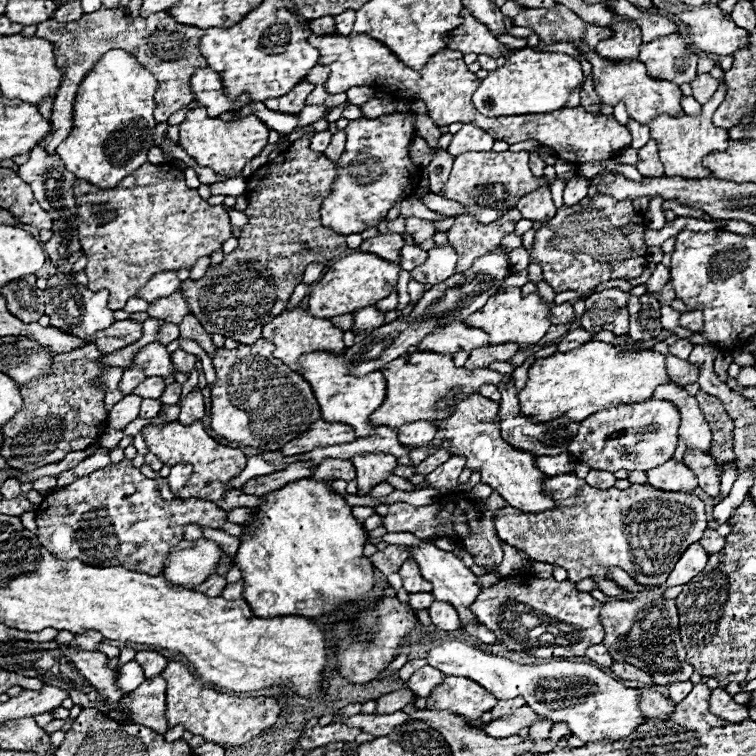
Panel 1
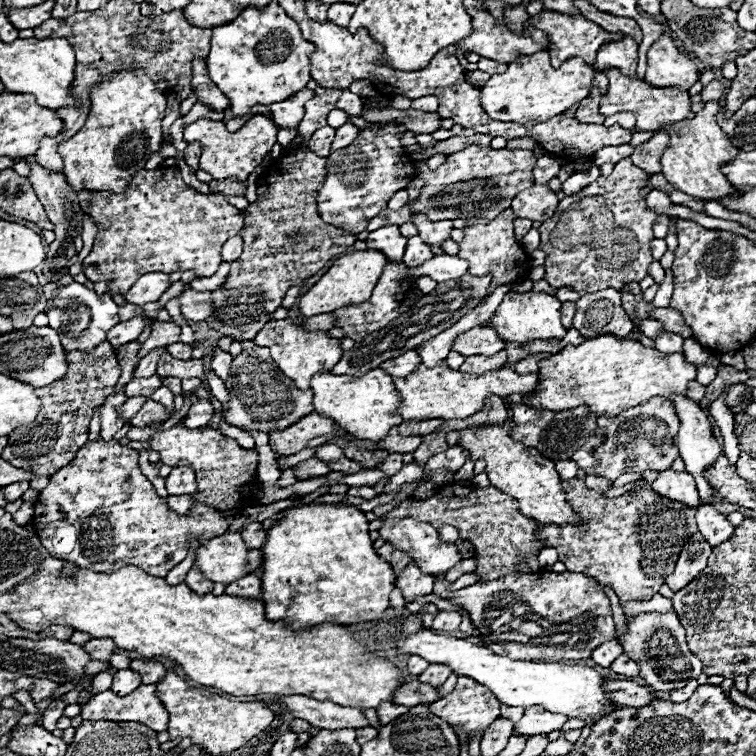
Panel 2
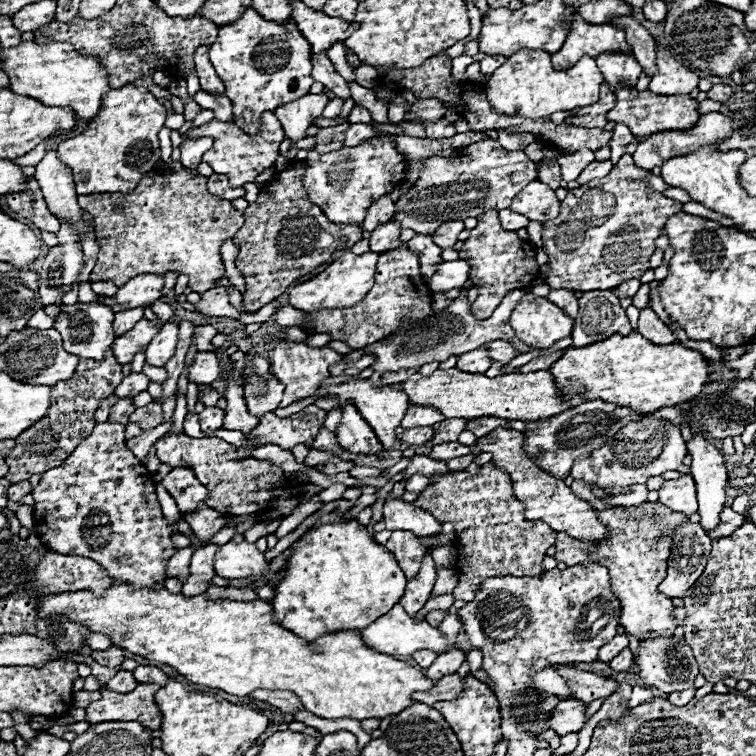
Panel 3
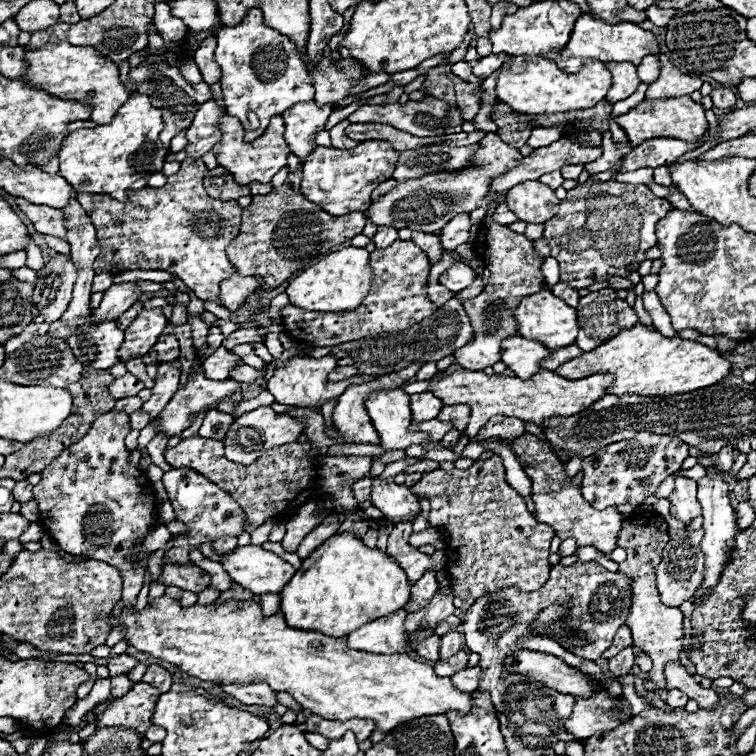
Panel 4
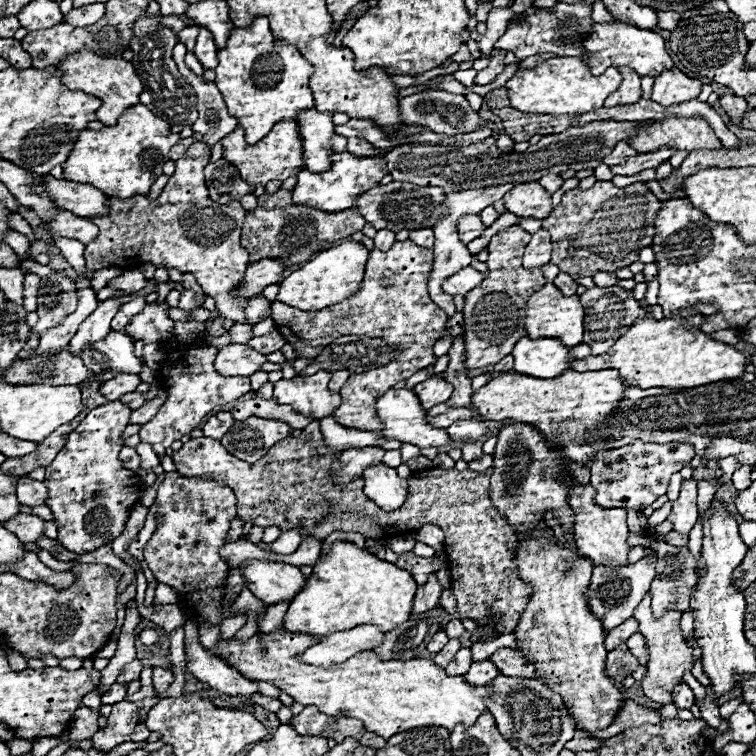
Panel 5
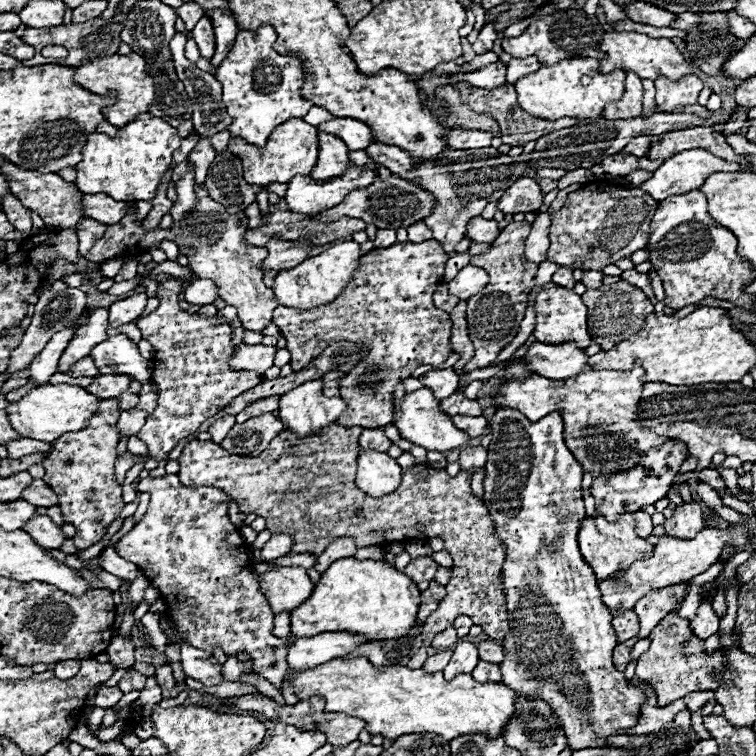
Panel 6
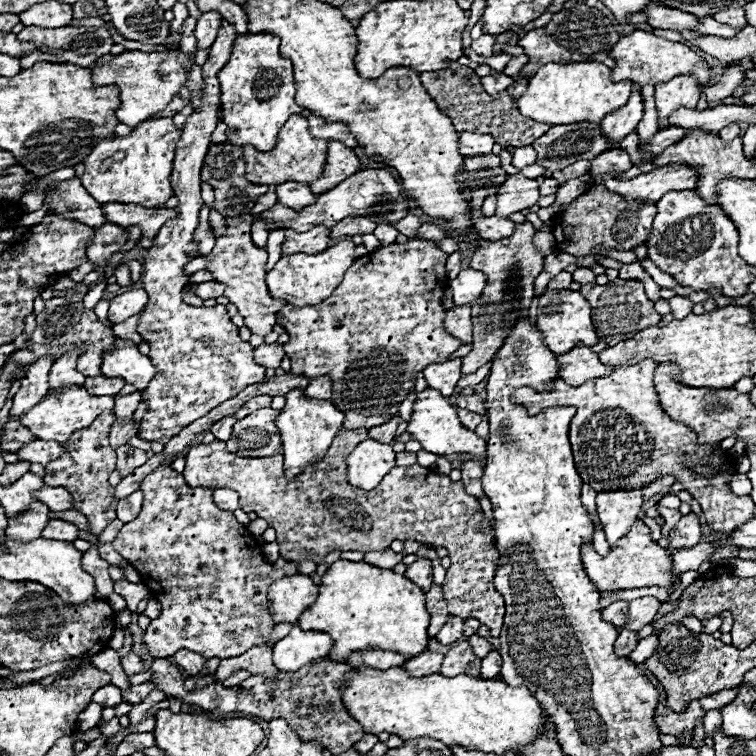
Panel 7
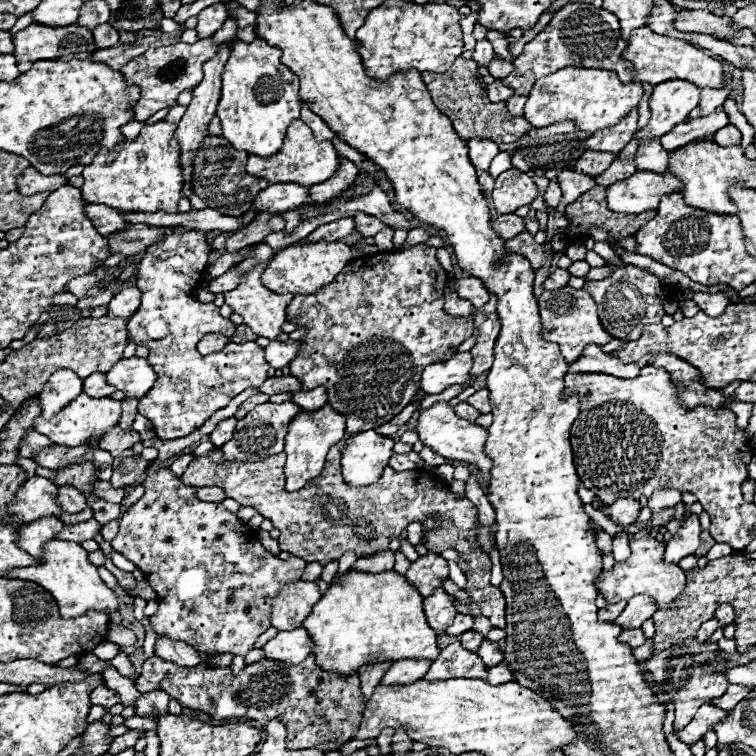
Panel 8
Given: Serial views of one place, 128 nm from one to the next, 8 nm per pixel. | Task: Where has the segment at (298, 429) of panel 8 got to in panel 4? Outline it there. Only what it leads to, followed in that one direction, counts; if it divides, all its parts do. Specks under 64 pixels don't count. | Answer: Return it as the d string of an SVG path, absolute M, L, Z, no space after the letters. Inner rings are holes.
M308 354L294 356L288 360L288 364L274 370L266 388L274 396L274 400L284 406L308 406L308 404L322 406L326 400L338 398L349 384L360 384L371 379L370 375L356 375L342 382L331 383L328 381L328 372L332 372L334 368L336 368L334 356L324 356L324 358L312 358Z

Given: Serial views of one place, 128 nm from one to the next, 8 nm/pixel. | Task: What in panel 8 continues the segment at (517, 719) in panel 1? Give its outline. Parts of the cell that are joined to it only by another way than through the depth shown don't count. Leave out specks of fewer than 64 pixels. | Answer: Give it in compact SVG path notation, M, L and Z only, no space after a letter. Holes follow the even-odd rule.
M702 704L696 712L696 716L690 720L690 724L686 724L684 730L678 730L676 736L686 742L686 744L694 744L696 740L702 740L704 734L716 726L720 720L724 720L728 716L726 710L720 710L712 704Z

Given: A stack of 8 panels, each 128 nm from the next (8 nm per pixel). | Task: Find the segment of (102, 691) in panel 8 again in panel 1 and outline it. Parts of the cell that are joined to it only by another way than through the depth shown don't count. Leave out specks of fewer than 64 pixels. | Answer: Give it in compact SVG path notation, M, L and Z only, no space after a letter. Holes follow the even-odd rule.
M134 660L124 664L118 670L118 688L124 692L134 692L134 688L138 688L144 680L146 680L146 676L142 672L142 666L134 664Z

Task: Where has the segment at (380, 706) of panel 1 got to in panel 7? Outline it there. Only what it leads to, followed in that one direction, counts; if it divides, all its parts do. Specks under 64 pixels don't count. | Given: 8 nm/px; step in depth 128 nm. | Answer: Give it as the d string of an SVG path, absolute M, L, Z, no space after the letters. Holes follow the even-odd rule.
M490 652L486 658L482 658L482 668L480 668L480 678L496 678L500 672L502 658L498 652Z

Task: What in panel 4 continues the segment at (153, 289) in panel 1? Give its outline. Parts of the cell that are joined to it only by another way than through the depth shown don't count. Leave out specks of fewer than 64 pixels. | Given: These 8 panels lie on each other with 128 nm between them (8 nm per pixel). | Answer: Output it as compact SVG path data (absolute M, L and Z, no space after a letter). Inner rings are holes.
M126 282L126 284L112 284L106 292L104 298L100 302L100 306L94 310L94 320L102 320L102 318L110 318L116 320L116 314L126 312L126 308L130 308L130 304L138 302L138 298L144 292L140 290L140 286L136 282Z

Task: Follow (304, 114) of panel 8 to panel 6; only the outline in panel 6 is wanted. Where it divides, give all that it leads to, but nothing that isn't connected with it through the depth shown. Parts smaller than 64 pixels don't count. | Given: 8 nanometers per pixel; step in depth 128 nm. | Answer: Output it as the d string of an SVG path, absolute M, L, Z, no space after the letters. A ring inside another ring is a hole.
M334 118L330 122L322 122L318 130L338 136L340 140L346 142L350 150L364 150L366 146L376 142L368 124L362 124L360 120L354 118Z

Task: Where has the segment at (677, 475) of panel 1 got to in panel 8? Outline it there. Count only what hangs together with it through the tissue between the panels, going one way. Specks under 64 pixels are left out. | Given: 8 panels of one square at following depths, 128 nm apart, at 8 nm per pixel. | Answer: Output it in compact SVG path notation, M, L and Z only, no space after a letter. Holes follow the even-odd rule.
M690 514L690 516L686 516L684 526L674 534L672 542L666 544L664 562L676 564L684 556L694 554L698 544L700 544L700 522L698 522L696 514Z

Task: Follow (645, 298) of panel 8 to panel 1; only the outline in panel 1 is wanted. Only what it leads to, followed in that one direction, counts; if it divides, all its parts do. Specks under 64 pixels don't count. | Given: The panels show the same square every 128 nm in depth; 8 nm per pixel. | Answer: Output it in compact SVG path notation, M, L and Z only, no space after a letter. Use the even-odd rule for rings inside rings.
M608 288L600 294L592 294L586 298L586 312L578 320L578 326L590 332L614 332L614 334L628 334L628 304L630 294L622 292L620 288Z

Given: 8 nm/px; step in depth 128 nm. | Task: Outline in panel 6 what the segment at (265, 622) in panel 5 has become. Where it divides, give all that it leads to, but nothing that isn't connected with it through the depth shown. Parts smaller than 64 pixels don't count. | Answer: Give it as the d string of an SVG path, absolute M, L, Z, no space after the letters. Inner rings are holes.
M280 612L278 616L274 616L274 634L278 638L290 636L290 616L288 616L288 612Z

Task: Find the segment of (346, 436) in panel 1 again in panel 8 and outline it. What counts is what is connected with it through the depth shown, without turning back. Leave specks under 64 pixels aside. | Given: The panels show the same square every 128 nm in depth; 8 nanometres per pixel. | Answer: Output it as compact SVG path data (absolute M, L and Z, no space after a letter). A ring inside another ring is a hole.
M266 402L266 404L258 404L242 420L238 420L238 426L234 430L232 440L228 440L222 446L224 458L226 460L244 460L244 462L250 462L250 460L262 460L262 458L268 458L268 456L284 452L284 436L286 436L288 422L298 412L300 412L300 406L294 404L294 402L284 402L284 404Z

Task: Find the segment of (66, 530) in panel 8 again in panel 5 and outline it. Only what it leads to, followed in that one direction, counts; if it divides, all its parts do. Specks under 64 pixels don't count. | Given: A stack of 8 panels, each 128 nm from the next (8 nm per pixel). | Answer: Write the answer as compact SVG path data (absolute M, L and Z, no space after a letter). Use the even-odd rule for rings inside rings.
M18 514L14 516L14 520L6 520L6 524L2 524L6 530L14 532L18 536L20 542L34 542L40 536L44 536L44 520L32 514Z

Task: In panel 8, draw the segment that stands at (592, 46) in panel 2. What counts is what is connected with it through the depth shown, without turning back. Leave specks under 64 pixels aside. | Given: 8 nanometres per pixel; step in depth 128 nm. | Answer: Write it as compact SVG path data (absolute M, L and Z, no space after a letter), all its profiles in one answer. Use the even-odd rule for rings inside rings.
M636 28L628 40L628 46L624 50L624 58L630 60L638 72L638 82L648 82L652 86L662 84L666 80L690 80L694 82L698 88L722 88L722 64L710 56L706 56L700 48L684 42L684 40L676 40L676 38L668 38L668 36L660 36L654 34L650 28Z

